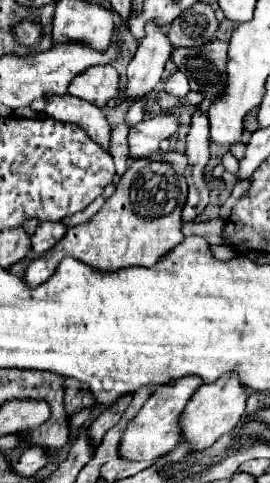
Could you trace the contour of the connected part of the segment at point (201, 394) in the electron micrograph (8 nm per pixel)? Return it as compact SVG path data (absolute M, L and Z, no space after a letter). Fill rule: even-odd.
M234 371L228 375L222 375L214 383L202 385L194 393L194 397L188 401L188 405L182 413L182 437L192 443L194 451L214 445L224 433L232 431L240 423L244 409L246 409L246 399L248 399L246 387L240 383L238 373L234 373Z

